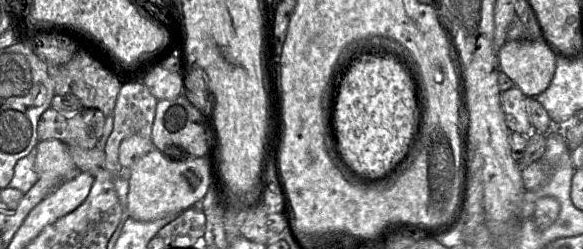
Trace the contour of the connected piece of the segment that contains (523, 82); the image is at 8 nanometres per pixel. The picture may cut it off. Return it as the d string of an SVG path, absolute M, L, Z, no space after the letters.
M545 40L506 41L498 50L499 68L527 97L537 97L550 85L557 54Z

